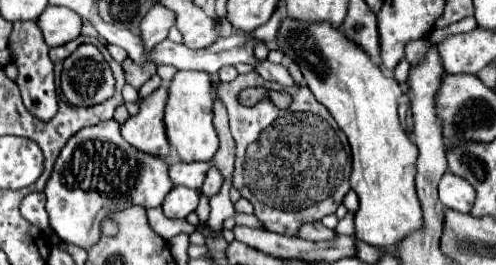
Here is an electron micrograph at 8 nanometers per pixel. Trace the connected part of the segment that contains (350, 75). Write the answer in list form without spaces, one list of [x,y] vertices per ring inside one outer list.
[[[284,19],[284,27],[280,27],[278,35],[280,49],[300,65],[302,75],[306,79],[308,89],[314,97],[332,113],[338,127],[346,133],[348,143],[352,147],[352,175],[350,185],[358,193],[360,207],[356,211],[356,237],[368,245],[376,247],[392,247],[400,243],[414,231],[424,227],[420,201],[414,189],[414,175],[416,175],[416,159],[418,147],[410,141],[406,131],[400,127],[398,113],[396,113],[396,99],[402,95],[400,85],[394,77],[386,77],[384,71],[368,59],[362,51],[356,51],[340,29],[328,27],[328,23],[296,23],[292,19]]]

